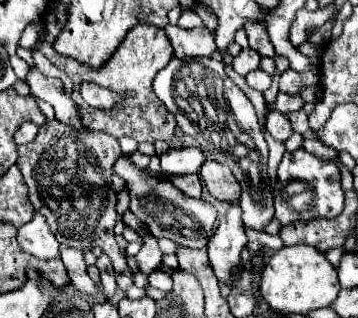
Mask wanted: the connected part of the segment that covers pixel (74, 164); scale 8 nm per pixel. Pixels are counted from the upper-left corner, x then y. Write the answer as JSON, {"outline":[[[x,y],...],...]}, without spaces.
{"outline":[[[52,119],[40,125],[34,141],[18,147],[16,165],[30,189],[34,209],[46,217],[56,239],[74,249],[82,249],[84,241],[100,247],[112,259],[118,289],[126,291],[132,285],[132,271],[114,241],[114,225],[118,215],[114,209],[116,193],[110,181],[112,165],[120,155],[122,151],[118,139],[112,135],[88,129],[74,131],[74,127]]]}

